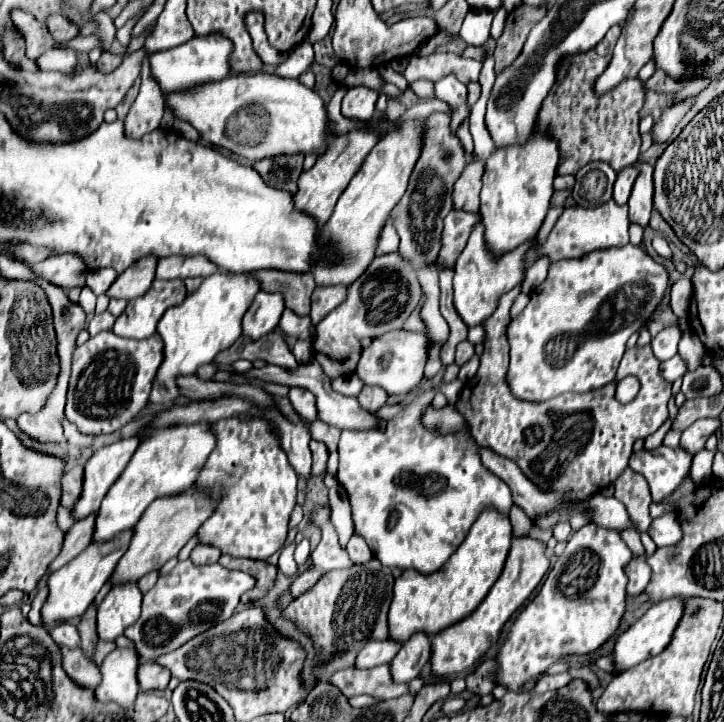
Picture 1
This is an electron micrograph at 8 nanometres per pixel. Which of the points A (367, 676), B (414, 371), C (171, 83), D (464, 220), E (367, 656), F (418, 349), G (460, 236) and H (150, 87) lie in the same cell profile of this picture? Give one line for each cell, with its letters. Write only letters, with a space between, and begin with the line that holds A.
A
B F
C
D G
E
H

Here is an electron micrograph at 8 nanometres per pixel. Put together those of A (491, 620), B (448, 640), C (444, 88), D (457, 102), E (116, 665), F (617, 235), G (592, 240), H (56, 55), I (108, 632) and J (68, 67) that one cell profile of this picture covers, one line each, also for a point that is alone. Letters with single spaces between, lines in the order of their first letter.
A B
C D
E
F G
H J
I

